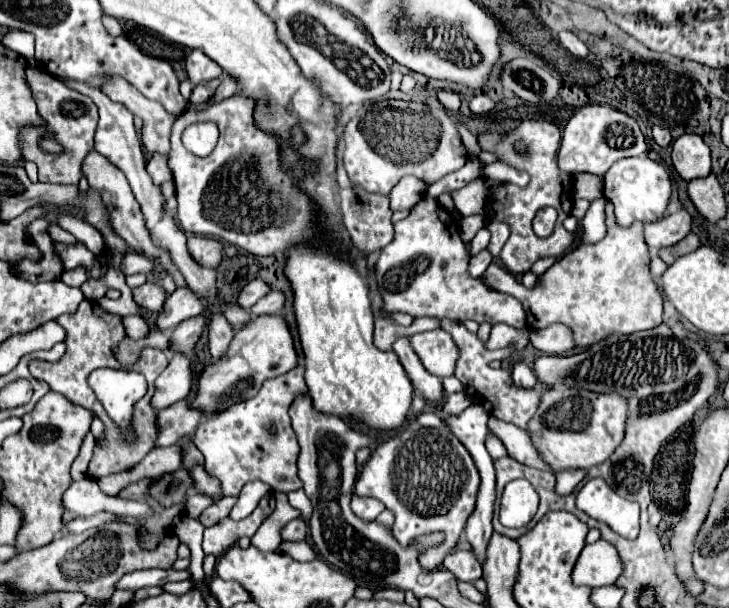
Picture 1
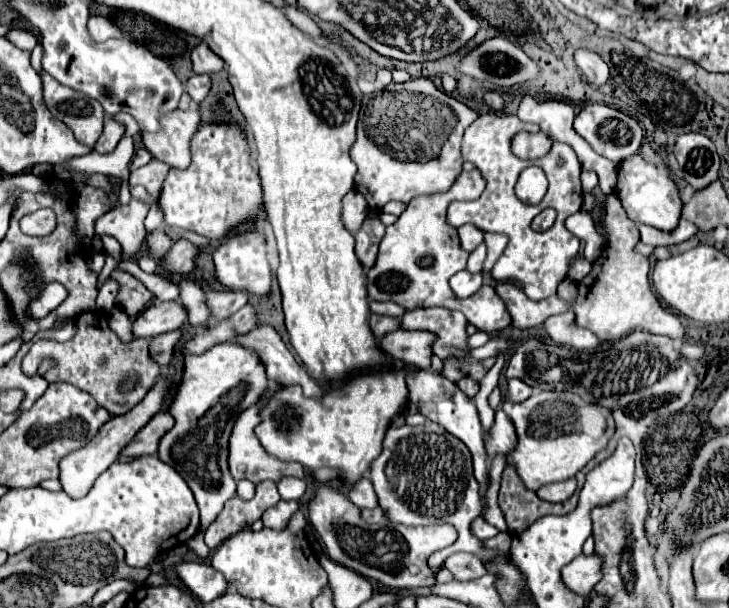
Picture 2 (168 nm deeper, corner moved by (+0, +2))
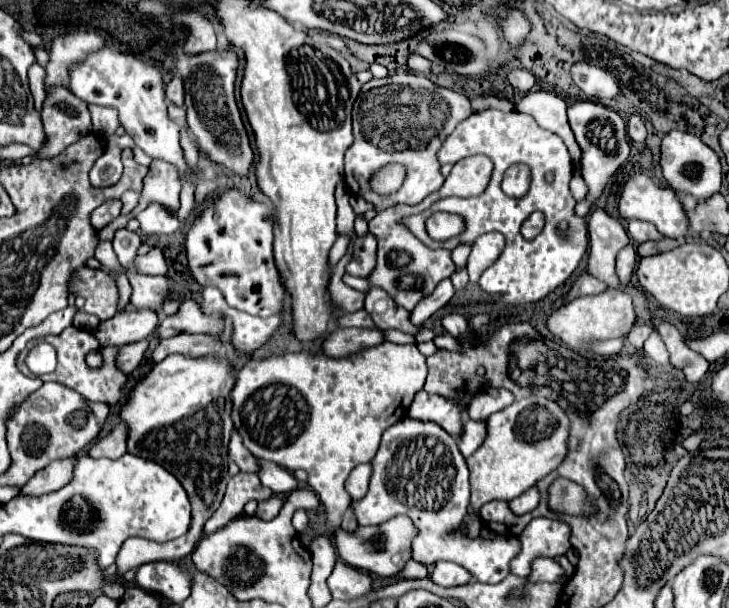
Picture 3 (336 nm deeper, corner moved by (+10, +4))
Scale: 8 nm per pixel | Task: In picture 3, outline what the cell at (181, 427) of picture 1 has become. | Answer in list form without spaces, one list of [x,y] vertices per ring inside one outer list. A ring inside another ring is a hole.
[[[119,422],[107,436],[99,438],[91,448],[89,448],[89,456],[93,458],[111,458],[117,460],[123,454],[127,454],[127,434],[129,434],[129,426],[125,422]]]

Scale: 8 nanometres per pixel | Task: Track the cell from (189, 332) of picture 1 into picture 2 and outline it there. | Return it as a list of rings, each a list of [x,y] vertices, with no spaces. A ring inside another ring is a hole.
[[[179,330],[151,338],[151,358],[155,358],[155,362],[159,362],[159,366],[167,366],[171,362],[171,354],[173,354],[173,348],[179,342],[179,338],[181,338]]]

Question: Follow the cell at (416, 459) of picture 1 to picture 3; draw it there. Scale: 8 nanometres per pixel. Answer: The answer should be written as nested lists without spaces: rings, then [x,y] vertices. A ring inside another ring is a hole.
[[[413,418],[399,420],[397,424],[393,424],[391,428],[387,428],[383,432],[381,446],[379,446],[375,458],[371,460],[371,466],[373,466],[373,474],[371,474],[369,490],[367,490],[365,498],[359,500],[359,504],[353,504],[361,526],[383,524],[399,514],[405,514],[419,528],[417,542],[413,544],[413,560],[417,560],[425,566],[433,566],[439,560],[451,560],[451,562],[457,562],[463,568],[467,568],[473,574],[473,578],[479,582],[501,582],[501,578],[505,578],[509,574],[509,562],[517,554],[517,548],[519,548],[517,538],[505,536],[505,538],[485,540],[481,536],[469,538],[467,534],[459,532],[463,526],[463,520],[467,516],[469,496],[471,496],[469,470],[467,470],[465,458],[459,452],[457,442],[441,426],[437,426],[433,422],[413,420]]]

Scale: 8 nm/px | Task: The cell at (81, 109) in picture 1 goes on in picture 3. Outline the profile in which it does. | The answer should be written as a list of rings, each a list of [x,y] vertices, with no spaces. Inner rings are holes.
[[[65,86],[49,88],[41,106],[41,120],[47,134],[47,144],[39,150],[41,158],[53,158],[91,134],[89,104],[73,96]]]

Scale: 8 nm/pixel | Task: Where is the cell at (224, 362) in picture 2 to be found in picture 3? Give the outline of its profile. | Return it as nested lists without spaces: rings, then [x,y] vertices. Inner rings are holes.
[[[173,354],[155,368],[135,386],[129,402],[121,410],[121,418],[129,424],[127,452],[153,460],[183,484],[191,506],[193,520],[185,536],[173,542],[155,544],[145,538],[129,538],[119,556],[119,574],[131,568],[139,568],[147,562],[171,560],[177,562],[191,554],[203,536],[203,524],[219,508],[225,484],[227,484],[227,444],[233,430],[231,390],[235,386],[233,366],[219,356],[191,358]]]

